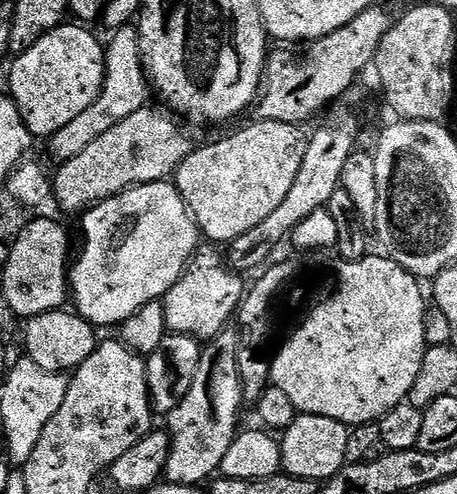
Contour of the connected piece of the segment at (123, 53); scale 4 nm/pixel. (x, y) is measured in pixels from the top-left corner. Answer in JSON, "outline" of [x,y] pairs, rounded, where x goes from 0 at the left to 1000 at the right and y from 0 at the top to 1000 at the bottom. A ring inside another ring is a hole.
{"outline":[[[287,55],[256,57],[243,67],[243,73],[245,83],[234,83],[232,89],[228,172],[214,198],[204,211],[188,215],[188,223],[179,223],[179,231],[171,231],[171,239],[162,239],[162,247],[136,255],[136,263],[127,263],[109,277],[114,316],[123,328],[171,320],[171,312],[179,312],[179,304],[190,304],[210,281],[223,279],[223,271],[232,271],[232,263],[249,263],[249,255],[258,255],[258,247],[276,247],[276,239],[284,239],[284,231],[302,231],[302,223],[326,217],[324,152],[315,148],[315,121],[306,113],[291,59]]]}

